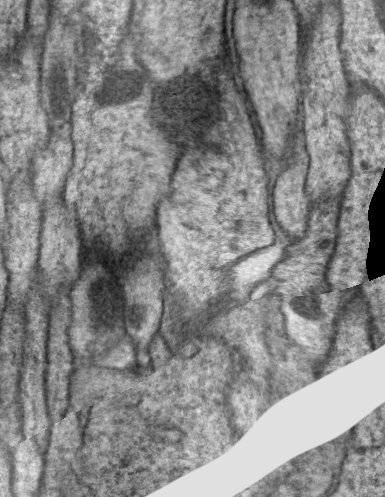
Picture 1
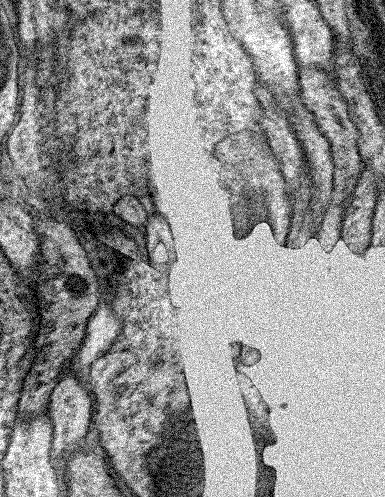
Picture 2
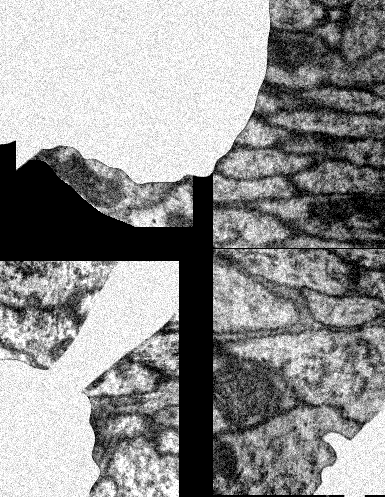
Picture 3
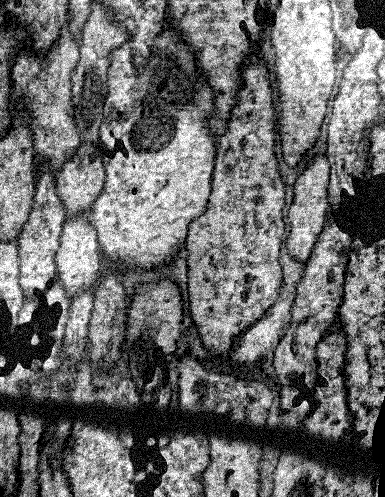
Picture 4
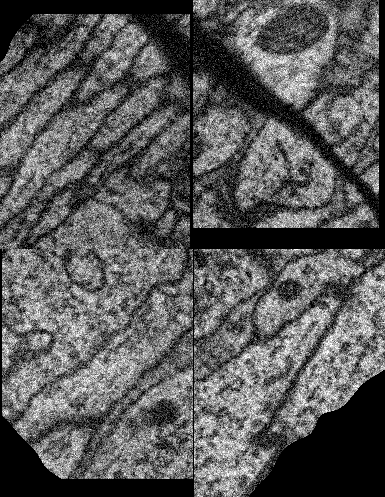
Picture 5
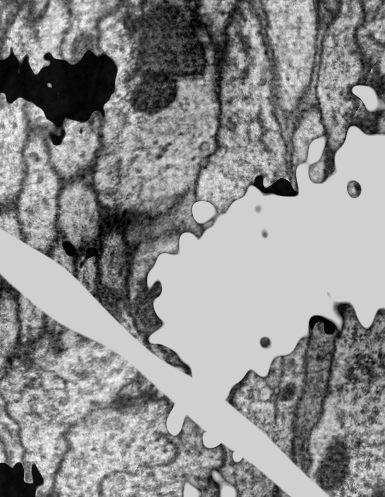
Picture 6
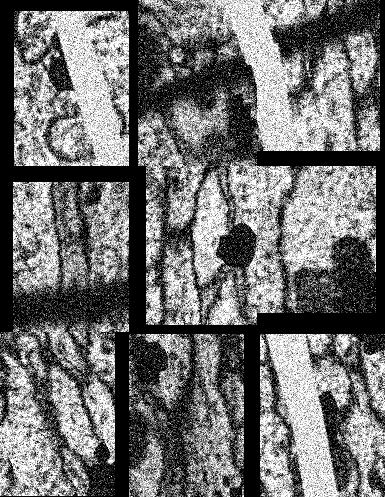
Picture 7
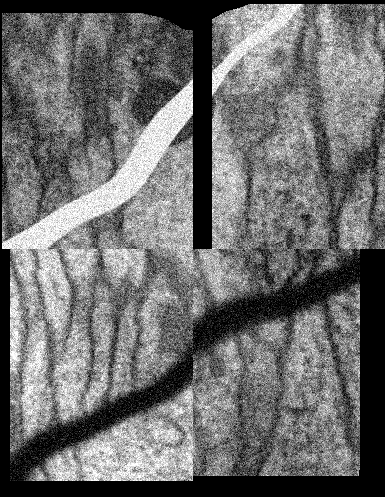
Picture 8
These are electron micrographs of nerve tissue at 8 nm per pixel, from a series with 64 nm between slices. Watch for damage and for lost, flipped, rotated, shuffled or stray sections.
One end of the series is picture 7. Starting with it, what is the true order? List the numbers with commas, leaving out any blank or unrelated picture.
7, 6, 4, 5, 8, 1, 3, 2

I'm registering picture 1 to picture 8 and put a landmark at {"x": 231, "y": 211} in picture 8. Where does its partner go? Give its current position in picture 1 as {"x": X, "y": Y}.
{"x": 153, "y": 170}

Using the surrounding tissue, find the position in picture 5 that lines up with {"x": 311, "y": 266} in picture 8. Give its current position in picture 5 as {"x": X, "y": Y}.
{"x": 332, "y": 218}

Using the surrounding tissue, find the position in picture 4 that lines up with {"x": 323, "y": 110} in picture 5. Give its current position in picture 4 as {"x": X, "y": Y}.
{"x": 225, "y": 176}

